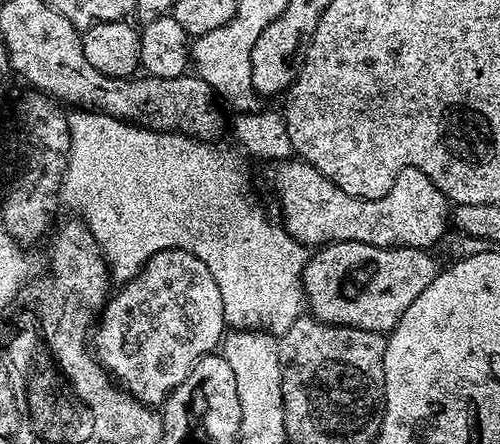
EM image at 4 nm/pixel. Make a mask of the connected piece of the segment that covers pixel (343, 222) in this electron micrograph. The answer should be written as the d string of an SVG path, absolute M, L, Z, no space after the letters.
M287 158L277 161L271 168L274 169L270 172L270 180L274 183L274 192L278 195L278 208L282 211L280 223L282 227L286 229L286 233L288 233L289 236L296 238L300 243L307 246L322 246L327 242L336 240L351 240L352 242L364 242L368 246L380 246L381 248L425 248L430 250L433 249L433 244L445 234L446 224L448 228L448 221L452 216L452 208L446 196L430 181L428 174L424 174L424 170L416 170L415 168L400 170L400 174L396 178L396 182L387 196L384 198L376 198L375 200L365 200L364 198L356 198L352 194L344 194L344 190L340 190L340 186L336 186L331 180L324 178L324 174L320 174L320 170L316 170L316 166L312 166L307 160L301 158Z

